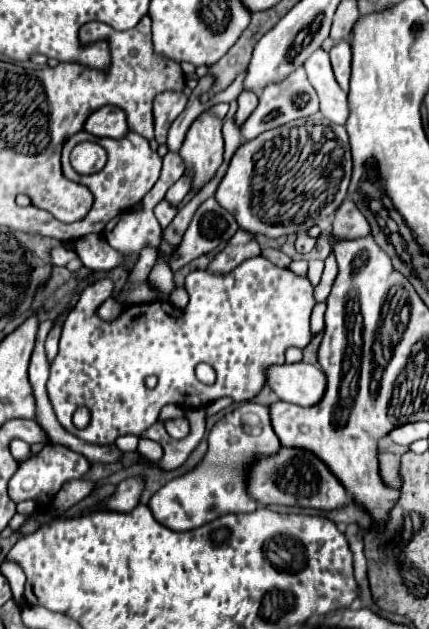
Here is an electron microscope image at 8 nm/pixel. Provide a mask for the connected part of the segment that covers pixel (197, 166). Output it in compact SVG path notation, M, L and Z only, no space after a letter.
M201 113L187 131L179 155L185 163L185 171L191 173L191 189L197 193L223 165L221 119L211 113Z

